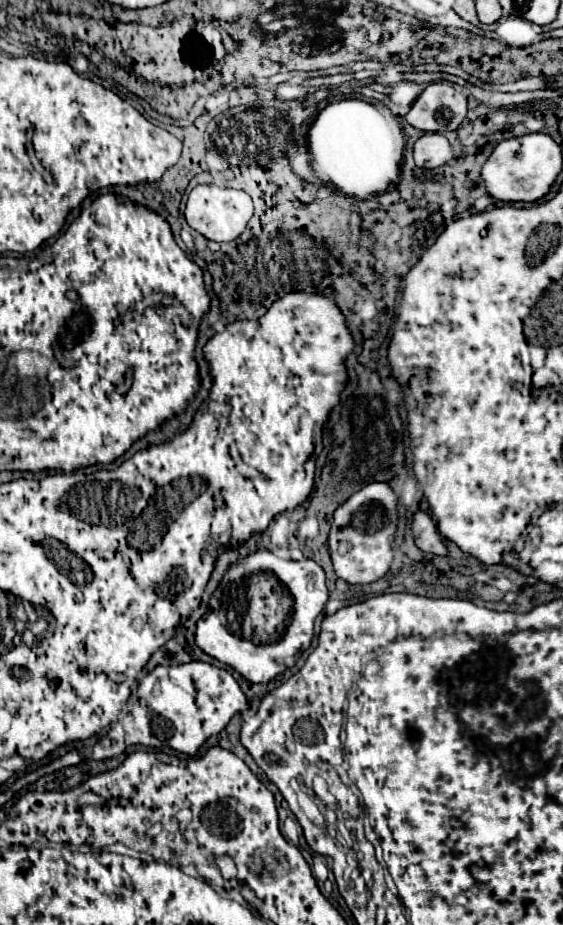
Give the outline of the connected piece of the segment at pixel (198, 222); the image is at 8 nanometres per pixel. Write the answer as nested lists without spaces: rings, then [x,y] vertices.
[[[199,184],[191,190],[187,208],[185,208],[185,218],[191,228],[201,232],[205,238],[215,240],[215,242],[231,242],[235,240],[247,226],[249,218],[253,216],[253,202],[251,196],[245,194],[243,190],[233,190],[233,188],[219,188],[215,184]]]

